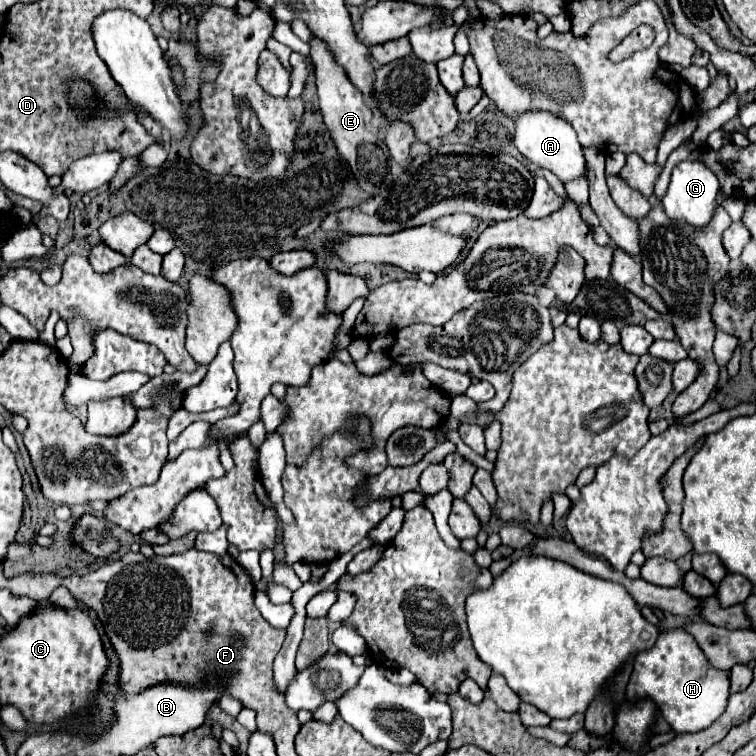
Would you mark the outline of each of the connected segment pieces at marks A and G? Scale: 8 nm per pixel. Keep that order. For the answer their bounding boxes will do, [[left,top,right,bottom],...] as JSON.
[[515,112,587,184],[661,160,719,228]]

